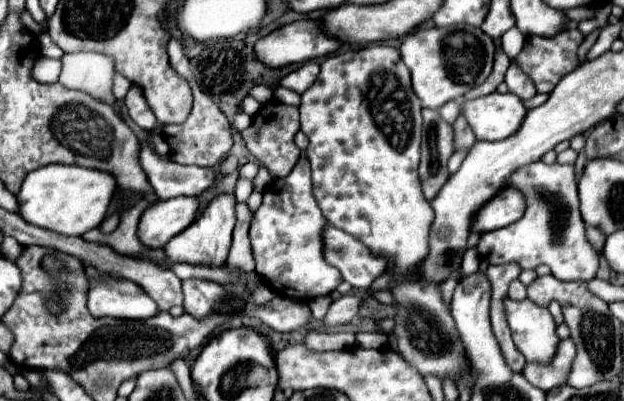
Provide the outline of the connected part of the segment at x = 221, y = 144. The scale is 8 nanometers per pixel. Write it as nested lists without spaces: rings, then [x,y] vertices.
[[[194,82],[192,92],[194,92],[194,108],[188,116],[188,122],[184,122],[182,126],[166,126],[164,138],[170,146],[170,160],[174,160],[176,164],[196,164],[212,168],[220,164],[232,148],[232,126],[228,118],[220,112],[220,108],[214,104],[214,100],[208,94],[204,94]]]

